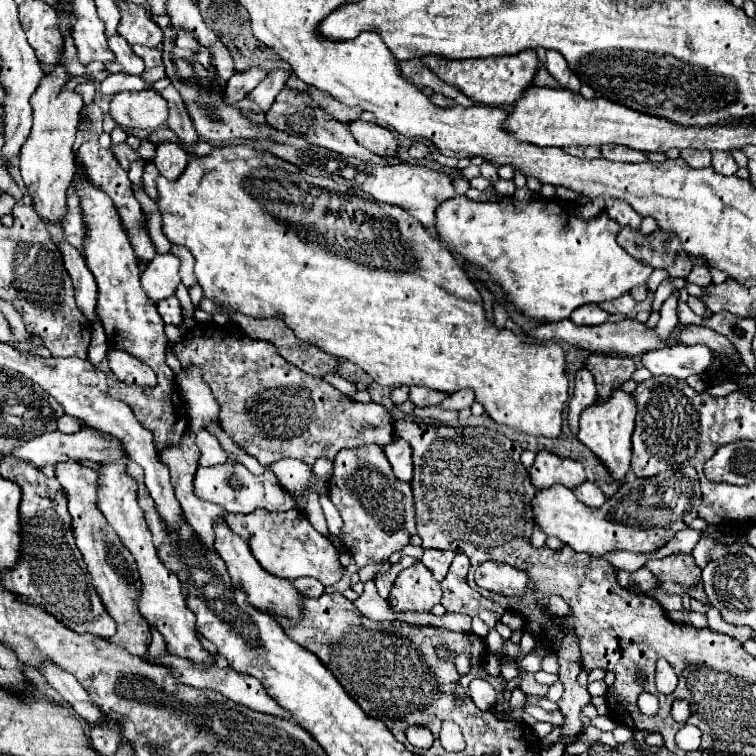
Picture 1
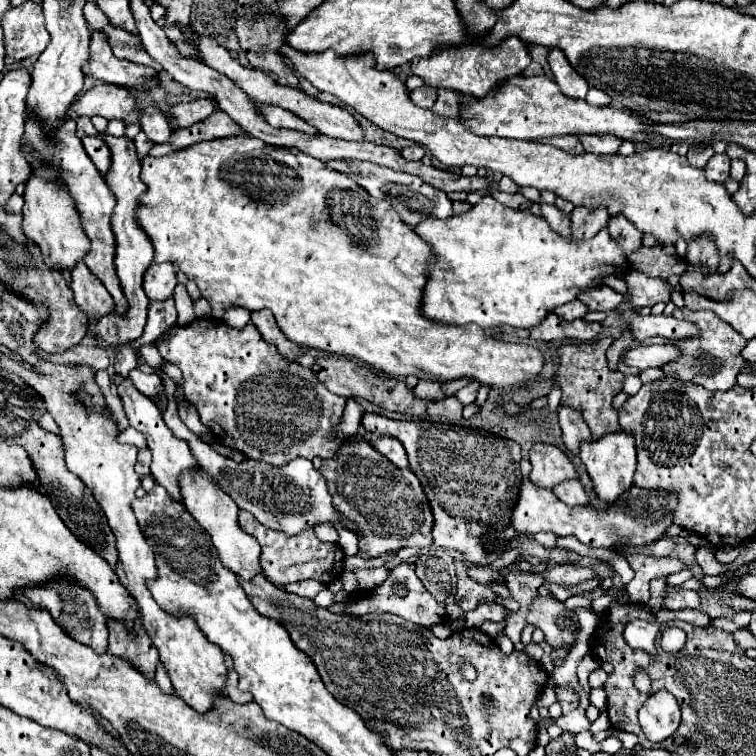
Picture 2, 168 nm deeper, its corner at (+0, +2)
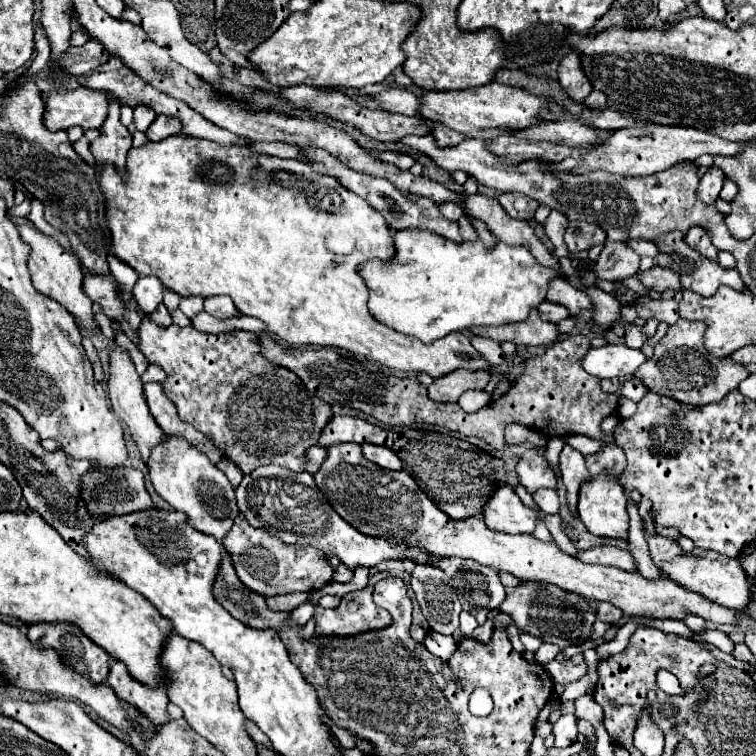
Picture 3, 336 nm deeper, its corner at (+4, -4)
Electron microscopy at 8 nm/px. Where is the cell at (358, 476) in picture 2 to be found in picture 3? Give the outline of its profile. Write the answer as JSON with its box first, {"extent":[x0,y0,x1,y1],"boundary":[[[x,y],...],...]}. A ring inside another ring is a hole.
{"extent":[314,443,738,625],"boundary":[[[356,443],[330,445],[326,461],[322,463],[314,479],[320,491],[324,491],[326,499],[332,503],[334,511],[364,535],[392,537],[392,541],[400,543],[416,543],[438,557],[474,559],[492,569],[512,573],[518,579],[554,583],[588,599],[608,601],[614,607],[622,609],[624,615],[678,621],[682,621],[686,615],[698,615],[718,625],[734,625],[738,619],[738,611],[720,607],[666,577],[644,579],[638,571],[628,573],[618,567],[584,565],[576,557],[560,551],[556,543],[544,543],[532,535],[508,535],[490,531],[480,517],[468,517],[460,521],[448,519],[448,515],[444,515],[444,511],[440,511],[440,507],[436,507],[436,503],[432,503],[432,499],[424,495],[424,491],[420,491],[418,483],[406,471],[388,471],[376,467],[376,463],[368,461],[362,455],[360,445]]]}

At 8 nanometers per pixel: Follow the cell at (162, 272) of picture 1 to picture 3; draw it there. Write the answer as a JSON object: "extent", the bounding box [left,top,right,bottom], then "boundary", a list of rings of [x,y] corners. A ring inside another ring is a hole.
{"extent":[132,277,164,315],"boundary":[[[142,277],[136,281],[136,287],[132,289],[138,307],[148,315],[162,303],[164,285],[156,277]]]}

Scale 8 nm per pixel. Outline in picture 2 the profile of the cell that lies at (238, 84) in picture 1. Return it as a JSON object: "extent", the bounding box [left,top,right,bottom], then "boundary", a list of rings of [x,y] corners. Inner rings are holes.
{"extent":[168,97,218,127],"boundary":[[[206,97],[206,99],[192,99],[188,103],[180,103],[180,105],[172,105],[168,107],[168,115],[172,117],[170,127],[192,127],[194,123],[206,119],[208,115],[212,115],[218,109],[216,99]]]}

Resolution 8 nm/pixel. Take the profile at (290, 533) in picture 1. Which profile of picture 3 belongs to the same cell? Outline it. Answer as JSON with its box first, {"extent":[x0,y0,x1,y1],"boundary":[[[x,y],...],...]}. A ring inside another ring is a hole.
{"extent":[222,515,334,597],"boundary":[[[238,515],[234,519],[234,525],[224,537],[222,545],[232,557],[232,565],[236,569],[238,579],[258,595],[272,597],[272,595],[288,595],[296,591],[308,593],[322,589],[326,583],[332,581],[334,571],[320,549],[316,547],[298,549],[294,545],[286,545],[268,531],[252,527],[244,519],[244,515]]]}

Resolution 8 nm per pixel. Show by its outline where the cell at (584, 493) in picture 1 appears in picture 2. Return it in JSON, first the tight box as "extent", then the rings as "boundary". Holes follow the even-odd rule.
{"extent":[552,479,590,505],"boundary":[[[570,479],[570,481],[564,481],[564,483],[560,483],[560,485],[556,485],[554,489],[552,489],[566,505],[588,505],[588,501],[590,501],[590,495],[588,495],[588,491],[584,489],[584,485],[582,485],[582,481],[580,479]]]}

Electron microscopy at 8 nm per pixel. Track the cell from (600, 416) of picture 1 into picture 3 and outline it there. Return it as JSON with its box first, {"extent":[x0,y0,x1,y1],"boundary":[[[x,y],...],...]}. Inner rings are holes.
{"extent":[578,473,628,539],"boundary":[[[602,473],[580,489],[578,515],[586,529],[604,539],[628,539],[626,495],[618,479]]]}

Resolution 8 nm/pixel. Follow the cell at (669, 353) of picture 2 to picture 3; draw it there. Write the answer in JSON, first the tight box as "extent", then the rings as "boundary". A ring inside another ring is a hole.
{"extent":[582,345,646,379],"boundary":[[[604,345],[604,347],[592,347],[582,357],[582,367],[590,375],[598,379],[628,379],[646,357],[638,349],[630,349],[626,345]]]}

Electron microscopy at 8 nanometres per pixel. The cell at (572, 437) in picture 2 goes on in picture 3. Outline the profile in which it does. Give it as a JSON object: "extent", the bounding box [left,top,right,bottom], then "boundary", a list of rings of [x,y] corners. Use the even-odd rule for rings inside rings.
{"extent":[560,445,590,517],"boundary":[[[564,445],[562,453],[560,453],[560,469],[562,469],[562,481],[566,485],[566,503],[568,503],[568,511],[578,517],[576,511],[576,503],[578,503],[578,493],[580,487],[590,481],[590,473],[584,465],[584,455],[576,449],[572,449],[570,445]]]}

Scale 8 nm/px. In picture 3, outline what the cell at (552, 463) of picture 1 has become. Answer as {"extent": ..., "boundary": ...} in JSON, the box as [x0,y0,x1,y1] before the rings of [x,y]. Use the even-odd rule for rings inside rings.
{"extent":[516,451,556,493],"boundary":[[[526,451],[518,465],[516,465],[516,473],[518,473],[518,481],[522,487],[526,487],[528,493],[534,493],[536,489],[542,487],[550,487],[556,489],[556,475],[550,469],[548,461],[538,455],[536,451]]]}

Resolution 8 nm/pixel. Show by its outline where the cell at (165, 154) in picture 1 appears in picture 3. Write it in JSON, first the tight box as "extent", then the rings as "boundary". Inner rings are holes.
{"extent":[134,105,156,131],"boundary":[[[140,105],[140,107],[134,107],[134,125],[138,131],[146,131],[148,125],[156,119],[156,113],[152,111],[152,107],[146,107],[146,105]]]}

